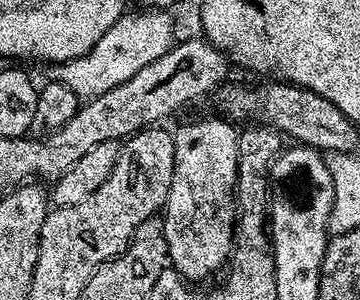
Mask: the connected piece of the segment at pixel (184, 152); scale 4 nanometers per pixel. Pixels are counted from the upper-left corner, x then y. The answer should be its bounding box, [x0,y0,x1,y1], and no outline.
[161,116,240,283]

